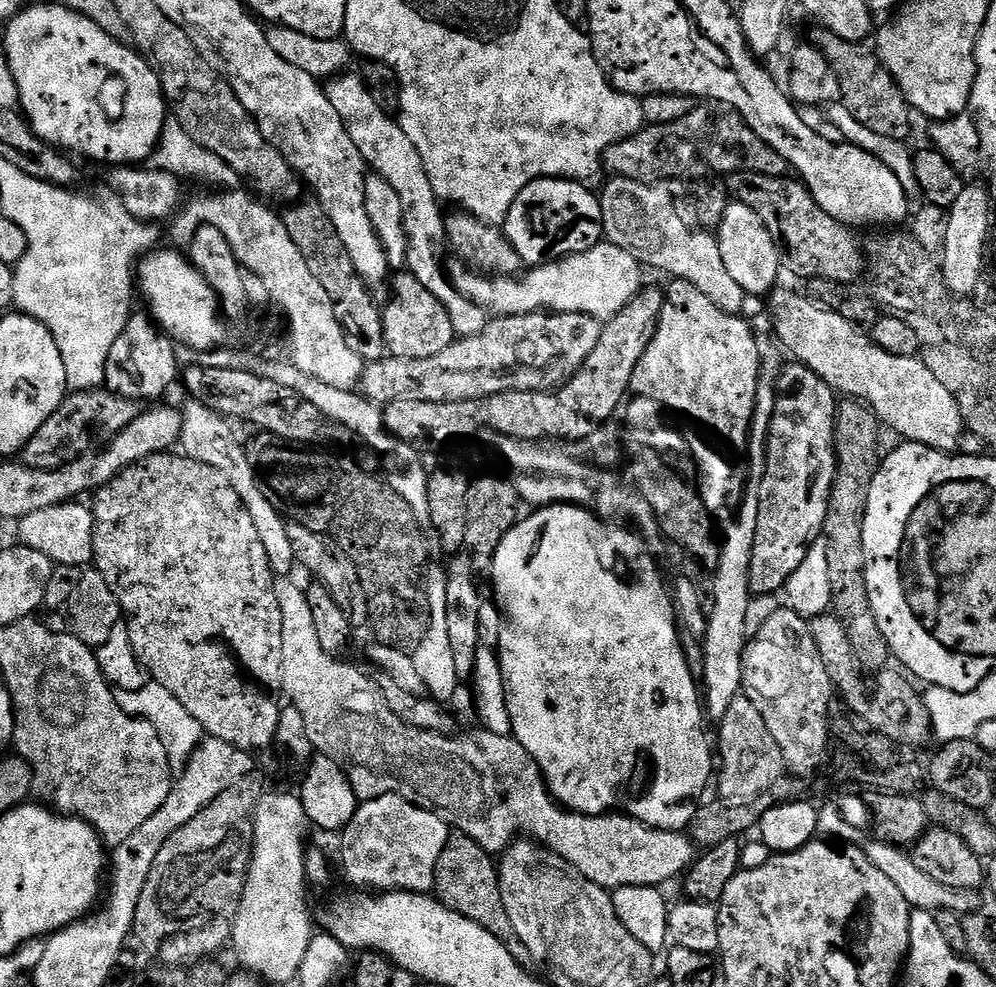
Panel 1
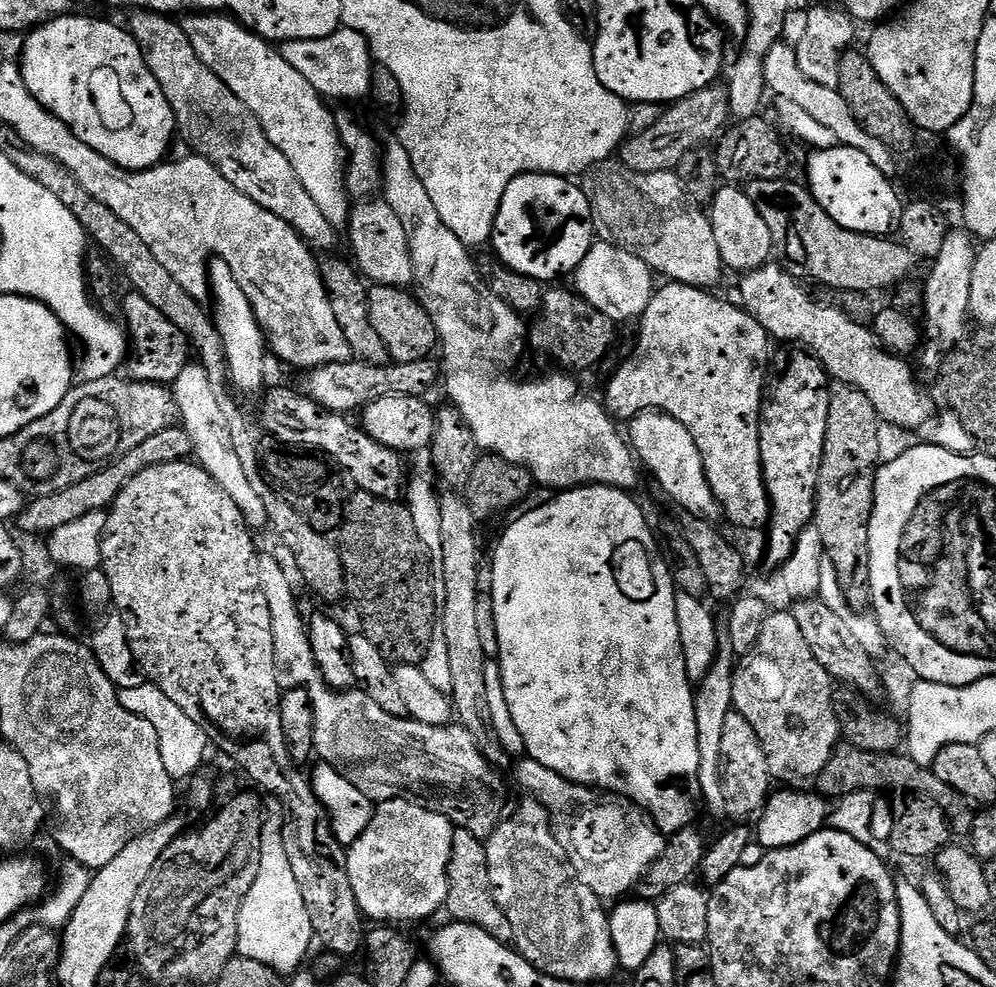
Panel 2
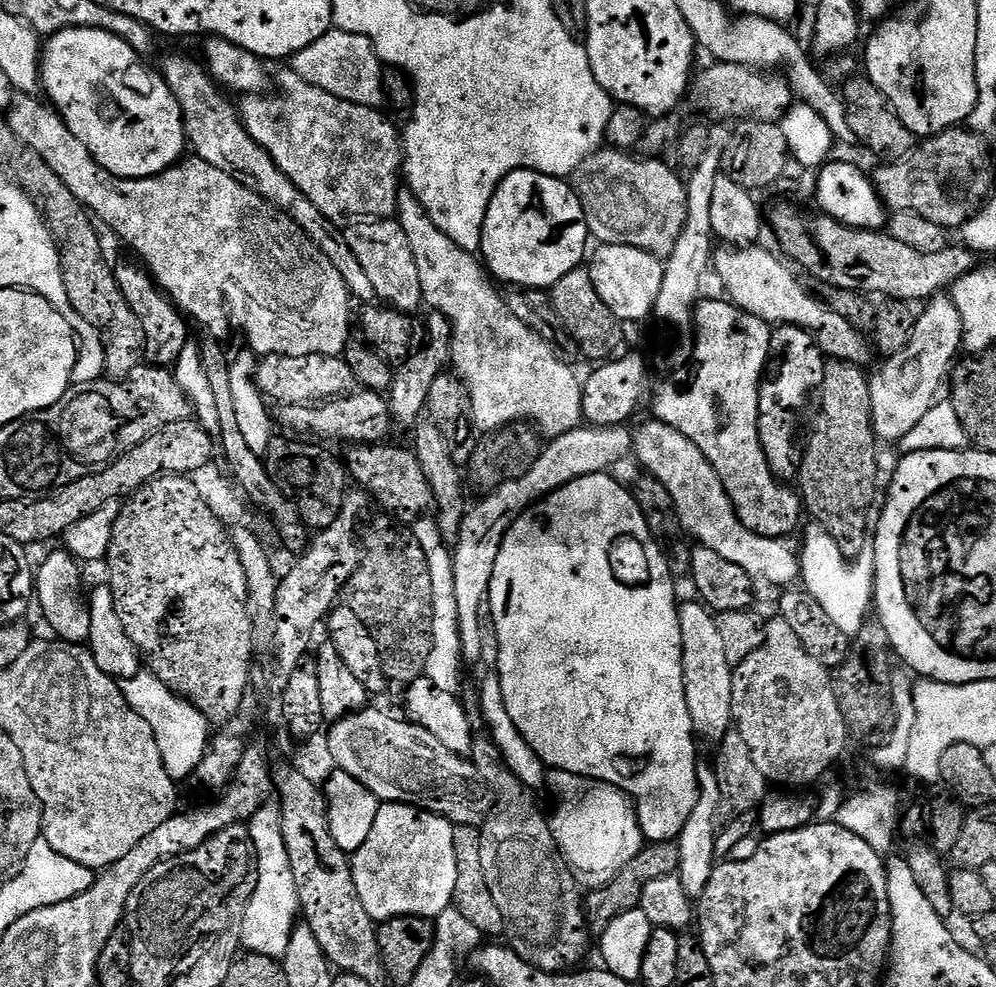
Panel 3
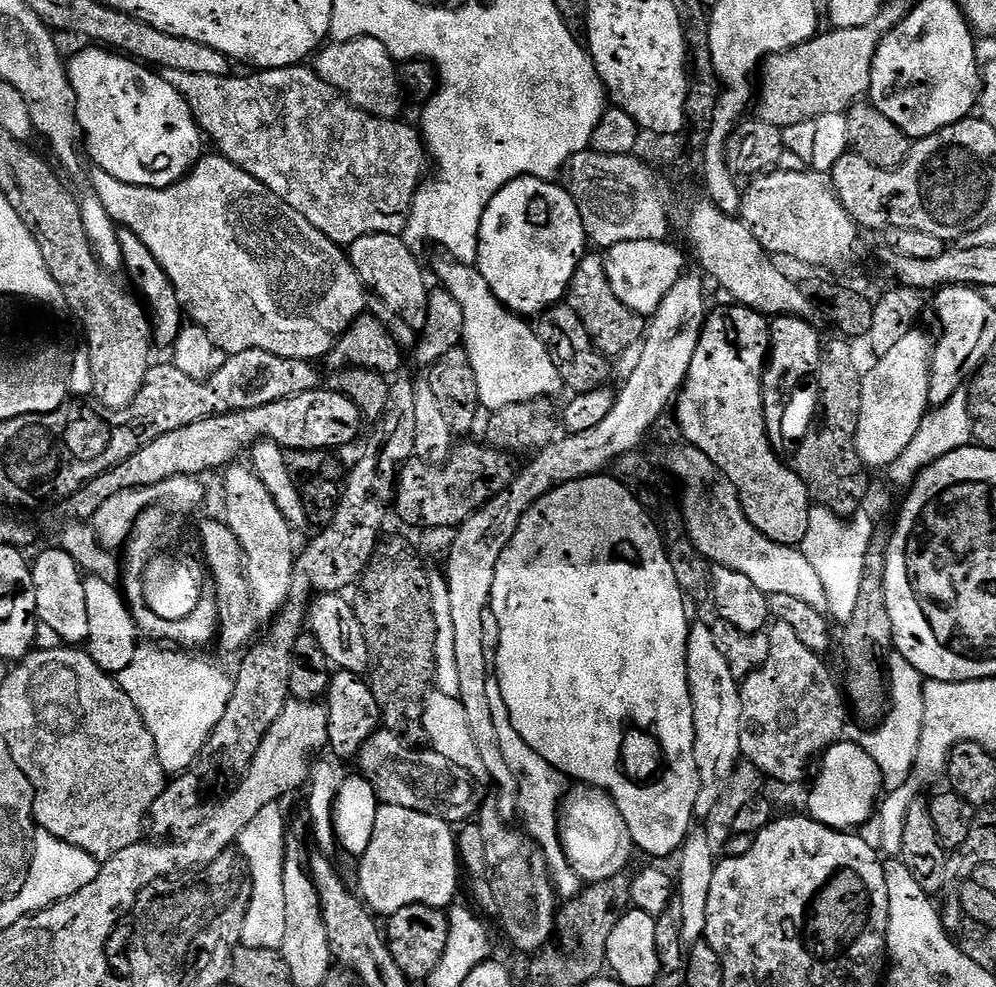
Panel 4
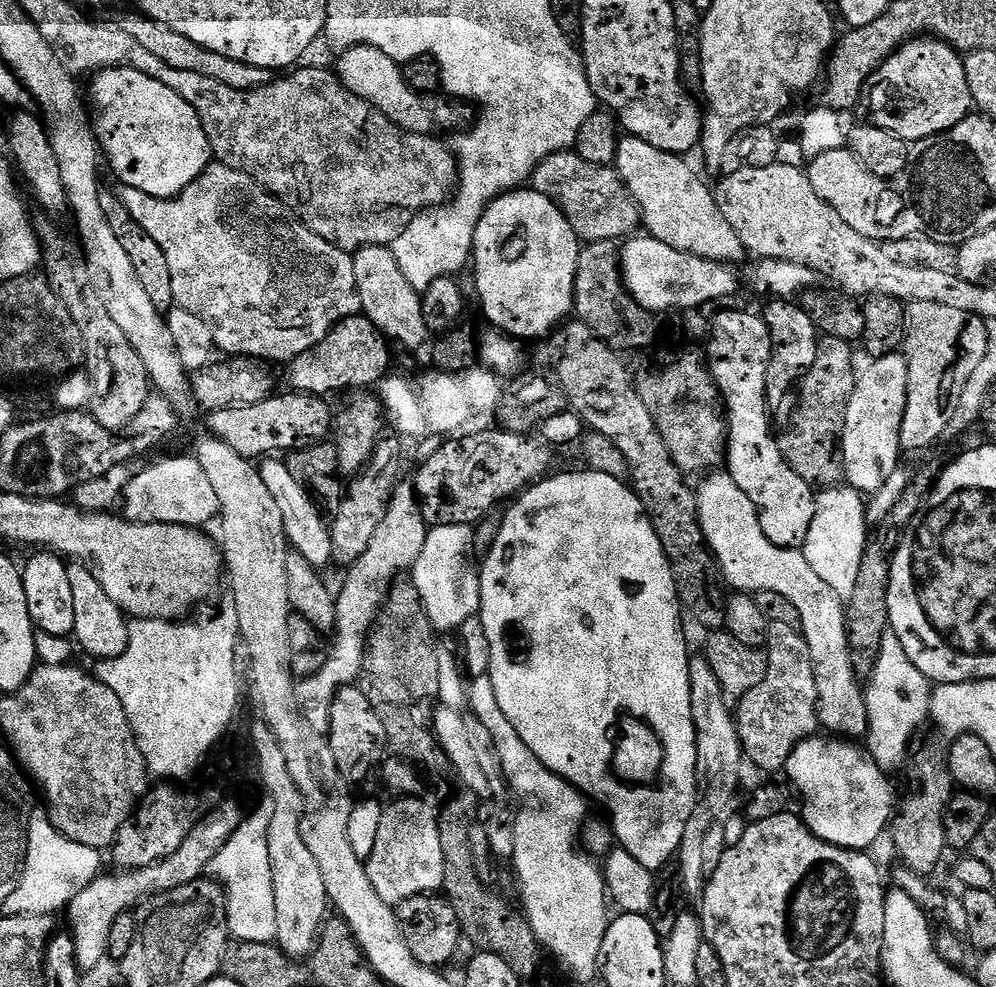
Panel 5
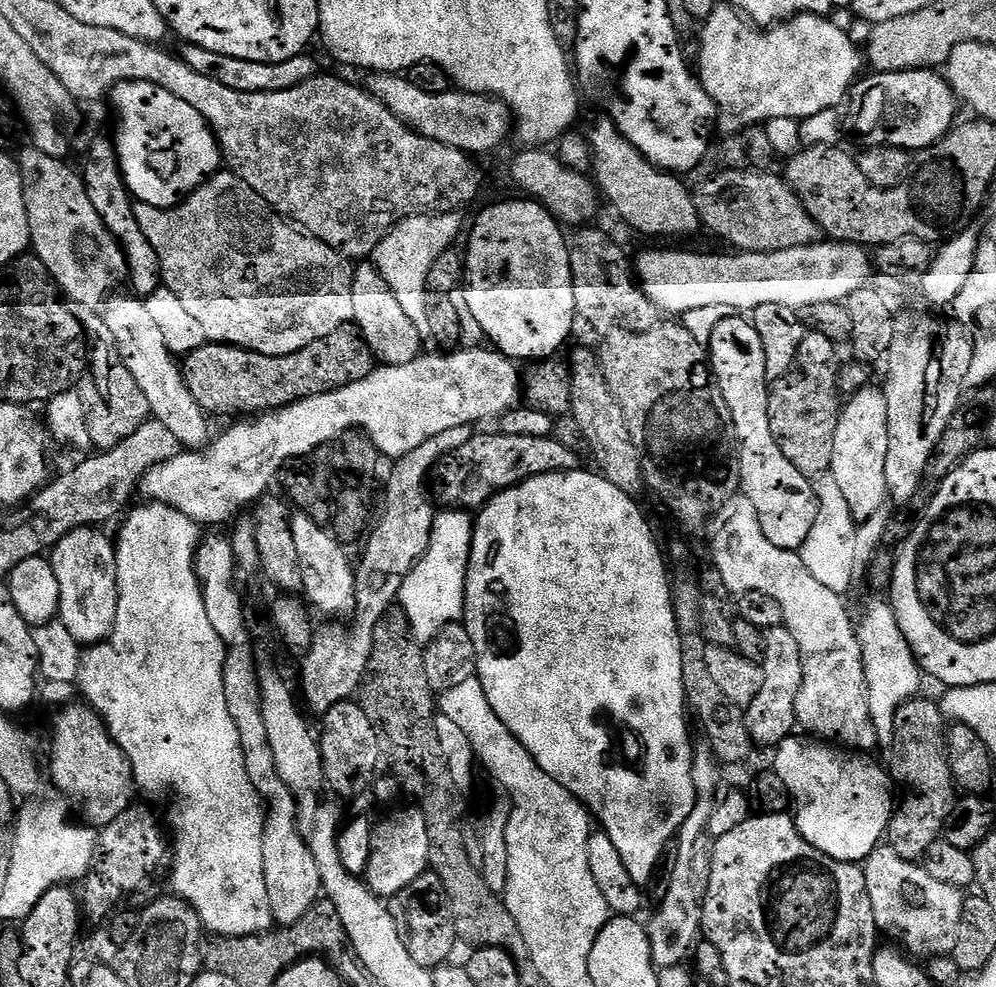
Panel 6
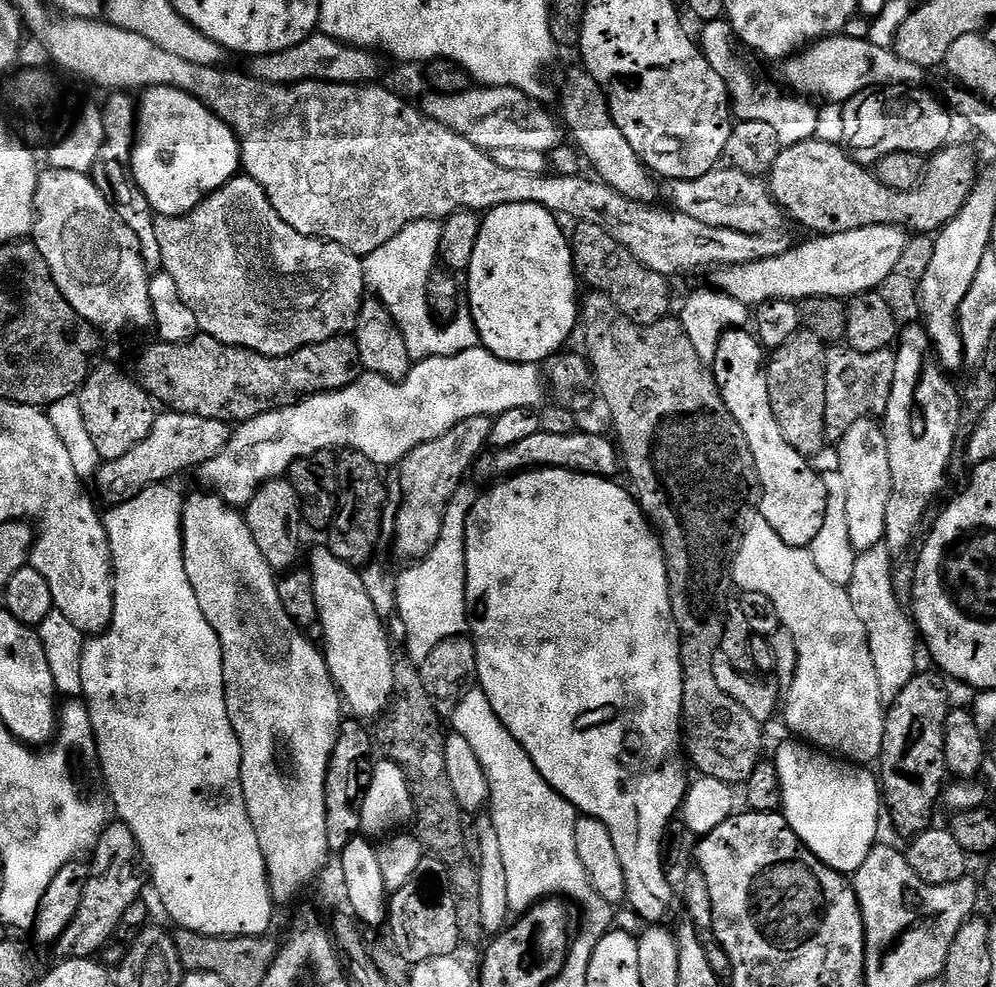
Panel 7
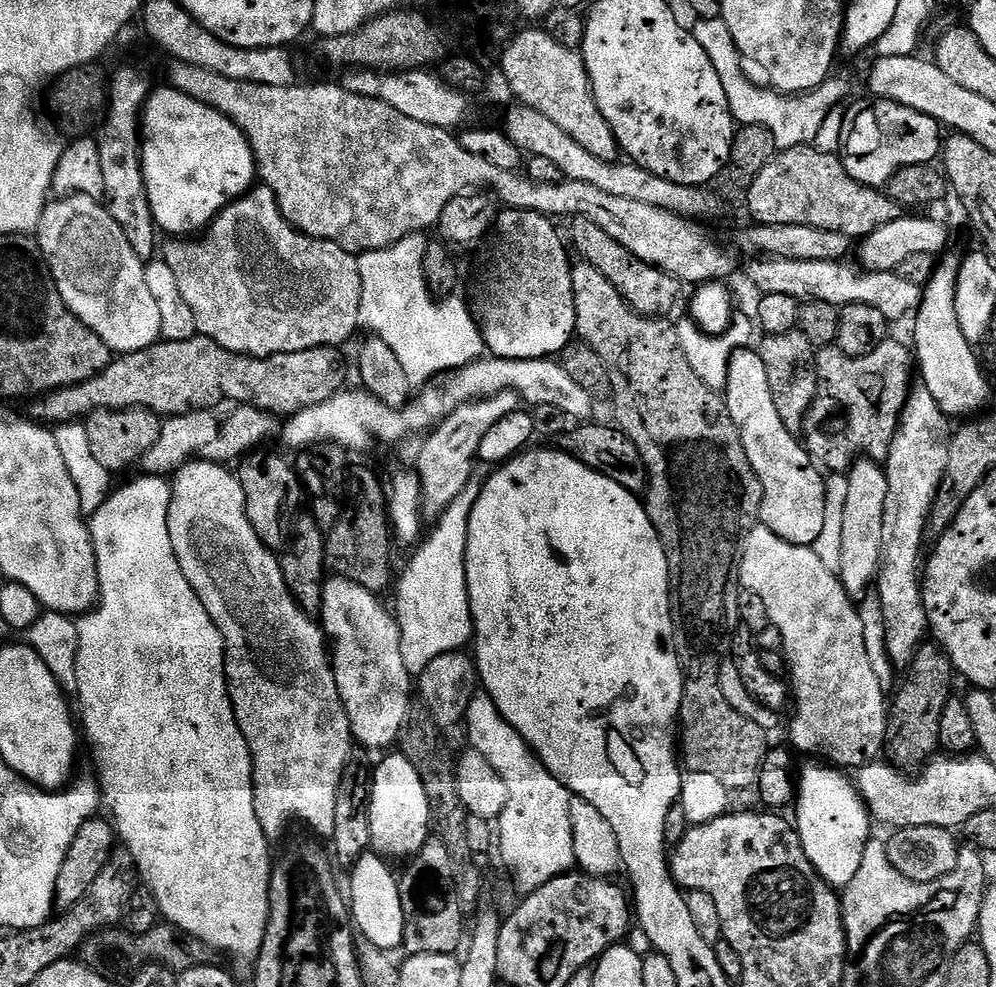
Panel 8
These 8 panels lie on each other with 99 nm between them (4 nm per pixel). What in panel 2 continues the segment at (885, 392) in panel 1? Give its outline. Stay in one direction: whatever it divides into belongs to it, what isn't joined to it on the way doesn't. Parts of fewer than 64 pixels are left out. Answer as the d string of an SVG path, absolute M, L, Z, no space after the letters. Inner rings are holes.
M769 262L762 268L755 268L753 272L747 273L740 284L739 303L745 312L748 312L768 331L769 337L776 342L787 342L792 346L807 348L813 356L818 358L818 362L828 372L833 381L842 384L852 384L870 402L874 402L874 410L880 415L881 421L885 425L893 424L896 428L924 428L927 429L933 423L932 400L920 389L920 384L916 381L916 376L912 373L912 368L908 365L907 359L893 356L886 352L884 347L876 341L876 334L871 327L854 322L846 318L837 308L829 308L827 304L819 299L811 300L804 293L805 285L791 276L779 263Z

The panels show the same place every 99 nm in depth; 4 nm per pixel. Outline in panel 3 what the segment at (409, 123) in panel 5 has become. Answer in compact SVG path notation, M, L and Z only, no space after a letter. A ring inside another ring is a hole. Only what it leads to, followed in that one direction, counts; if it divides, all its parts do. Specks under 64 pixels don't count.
M330 30L318 42L310 42L306 50L298 50L290 57L291 71L298 74L310 86L318 86L318 90L326 90L326 94L334 94L334 98L342 98L346 102L354 102L358 106L370 106L371 108L380 108L385 103L384 98L384 74L382 61L376 52L376 47L362 34L353 32L342 32L339 30Z

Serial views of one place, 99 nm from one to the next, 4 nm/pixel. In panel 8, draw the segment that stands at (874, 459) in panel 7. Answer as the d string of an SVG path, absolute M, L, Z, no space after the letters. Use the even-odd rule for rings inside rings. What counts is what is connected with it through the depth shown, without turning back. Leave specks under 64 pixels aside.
M871 458L857 459L846 473L848 479L846 508L842 525L842 556L839 578L845 591L852 598L860 598L873 587L876 572L880 568L882 554L882 510L886 510L886 490L888 489L887 471Z

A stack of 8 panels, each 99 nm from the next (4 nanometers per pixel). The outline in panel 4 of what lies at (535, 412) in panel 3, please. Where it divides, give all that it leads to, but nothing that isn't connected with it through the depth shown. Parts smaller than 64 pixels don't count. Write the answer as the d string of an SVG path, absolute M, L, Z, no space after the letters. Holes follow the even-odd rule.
M443 258L436 264L436 276L439 283L454 294L458 306L462 306L462 322L464 323L464 339L462 347L470 354L470 366L474 366L474 379L478 382L478 394L481 405L485 409L495 410L502 406L514 406L518 402L530 402L541 398L556 398L559 392L565 391L562 378L558 374L558 366L554 366L552 355L546 346L534 334L532 324L523 316L509 312L502 302L490 290L490 282L482 278L480 269L470 264L460 264L457 260Z

